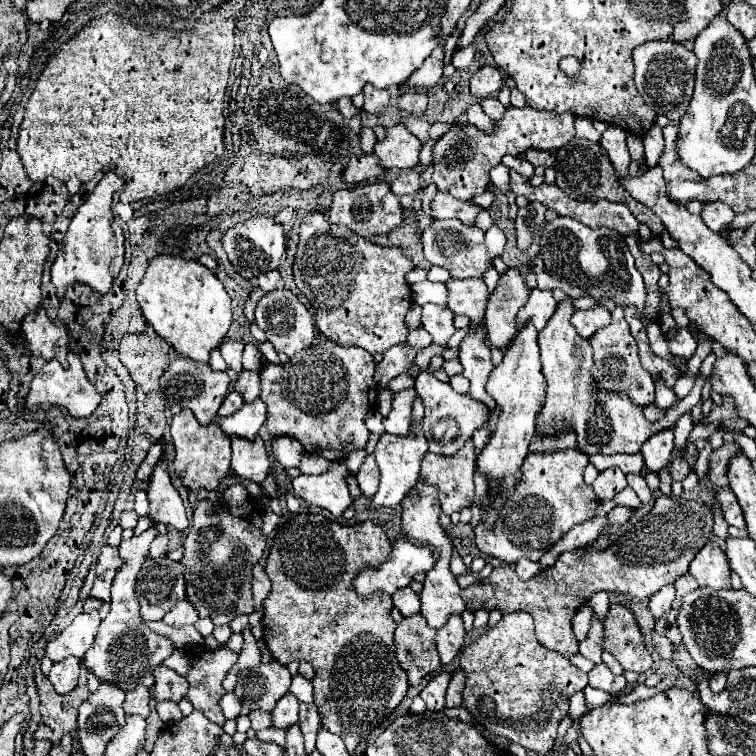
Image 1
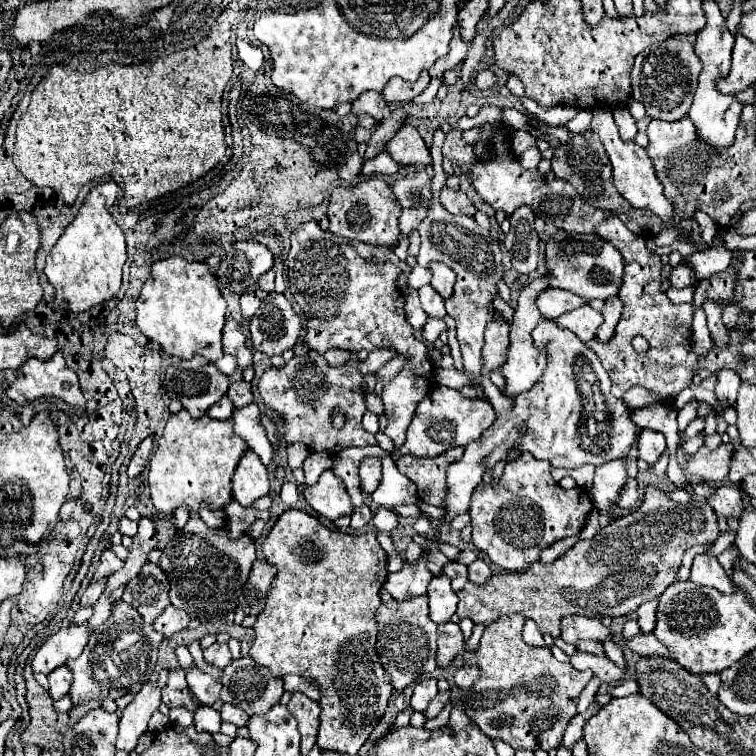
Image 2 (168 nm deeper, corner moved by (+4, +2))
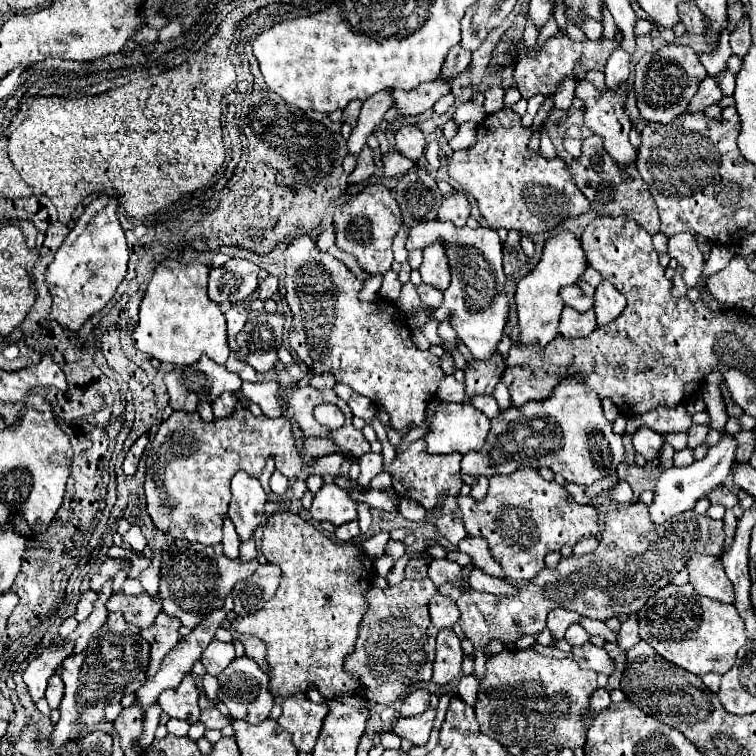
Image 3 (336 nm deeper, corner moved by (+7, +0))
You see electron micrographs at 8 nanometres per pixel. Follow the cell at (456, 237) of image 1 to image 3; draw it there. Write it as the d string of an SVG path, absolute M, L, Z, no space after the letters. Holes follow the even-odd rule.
M431 221L423 225L409 227L409 235L405 241L407 251L413 249L425 249L435 239L445 239L447 251L449 251L449 265L451 265L451 291L445 291L443 303L433 311L413 311L409 317L413 319L413 329L425 323L425 319L437 319L437 321L449 321L453 329L457 331L459 339L467 345L467 349L473 353L475 359L491 359L495 353L503 329L509 319L509 301L505 293L505 273L503 273L503 253L501 253L501 241L497 231L489 227L455 227L453 223L441 223Z

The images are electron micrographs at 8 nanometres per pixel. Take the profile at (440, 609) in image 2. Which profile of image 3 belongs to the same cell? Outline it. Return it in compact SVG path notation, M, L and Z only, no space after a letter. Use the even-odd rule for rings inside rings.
M439 593L429 603L429 615L431 615L431 623L437 629L453 629L453 625L459 621L459 609L455 601Z

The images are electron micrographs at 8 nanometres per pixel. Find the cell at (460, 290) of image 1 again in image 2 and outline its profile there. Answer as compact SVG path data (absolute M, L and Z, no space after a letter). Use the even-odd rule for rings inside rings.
M430 263L428 267L432 269L432 283L430 285L442 295L442 299L448 299L454 293L456 275L444 263Z

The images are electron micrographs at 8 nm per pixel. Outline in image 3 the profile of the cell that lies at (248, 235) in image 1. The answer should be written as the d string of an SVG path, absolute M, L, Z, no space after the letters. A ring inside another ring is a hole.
M229 259L223 267L209 273L209 299L219 305L241 303L255 293L259 267L245 259Z

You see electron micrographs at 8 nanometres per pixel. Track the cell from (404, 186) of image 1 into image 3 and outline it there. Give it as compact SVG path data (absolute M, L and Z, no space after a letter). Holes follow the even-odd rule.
M421 167L413 169L399 179L397 187L391 193L399 203L403 223L407 227L437 219L437 209L441 207L443 195L429 171Z

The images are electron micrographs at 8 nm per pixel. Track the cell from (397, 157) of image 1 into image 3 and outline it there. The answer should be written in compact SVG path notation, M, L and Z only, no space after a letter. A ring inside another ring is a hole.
M403 125L395 133L395 143L397 143L395 145L397 151L413 161L417 161L425 149L425 137L417 125Z

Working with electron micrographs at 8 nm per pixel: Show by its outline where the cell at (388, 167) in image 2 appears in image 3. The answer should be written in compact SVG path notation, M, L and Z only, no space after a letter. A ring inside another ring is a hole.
M391 151L383 155L383 177L395 177L395 175L405 175L409 169L413 169L415 163L411 159L405 159L399 151Z

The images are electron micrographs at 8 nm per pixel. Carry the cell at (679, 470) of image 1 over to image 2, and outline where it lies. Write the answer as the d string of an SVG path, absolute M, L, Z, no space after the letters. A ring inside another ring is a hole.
M720 445L720 449L716 451L700 447L696 455L686 459L682 469L686 475L698 481L722 481L728 475L728 463L732 453L734 453L732 445Z

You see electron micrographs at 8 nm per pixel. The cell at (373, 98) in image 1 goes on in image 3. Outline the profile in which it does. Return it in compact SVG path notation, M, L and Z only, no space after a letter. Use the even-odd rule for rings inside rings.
M351 101L345 109L343 109L343 123L349 123L351 127L357 125L357 115L361 111L361 101Z

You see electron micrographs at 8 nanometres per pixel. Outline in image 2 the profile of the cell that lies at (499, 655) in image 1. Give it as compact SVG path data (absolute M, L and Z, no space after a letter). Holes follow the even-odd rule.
M518 613L500 617L500 621L486 627L476 651L464 651L462 665L476 665L480 677L470 689L462 691L462 705L490 739L502 739L514 749L550 751L560 745L568 721L576 715L578 695L592 679L592 673L556 661L548 647L526 645L522 639L524 621L526 617Z

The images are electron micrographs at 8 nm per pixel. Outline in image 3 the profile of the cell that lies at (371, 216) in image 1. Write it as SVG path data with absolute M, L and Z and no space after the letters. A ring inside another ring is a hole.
M371 185L365 187L361 193L353 195L345 205L337 207L335 217L335 235L337 235L337 247L357 259L361 269L369 275L383 275L391 269L393 261L393 237L403 225L399 205L393 199L391 191L383 185Z

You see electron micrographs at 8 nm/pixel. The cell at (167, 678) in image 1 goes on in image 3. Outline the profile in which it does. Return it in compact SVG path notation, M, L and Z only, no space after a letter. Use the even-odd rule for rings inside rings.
M185 675L183 683L177 689L169 689L159 695L159 703L169 717L185 719L189 723L199 721L201 709L197 705L197 699L199 699L199 689L191 675Z

